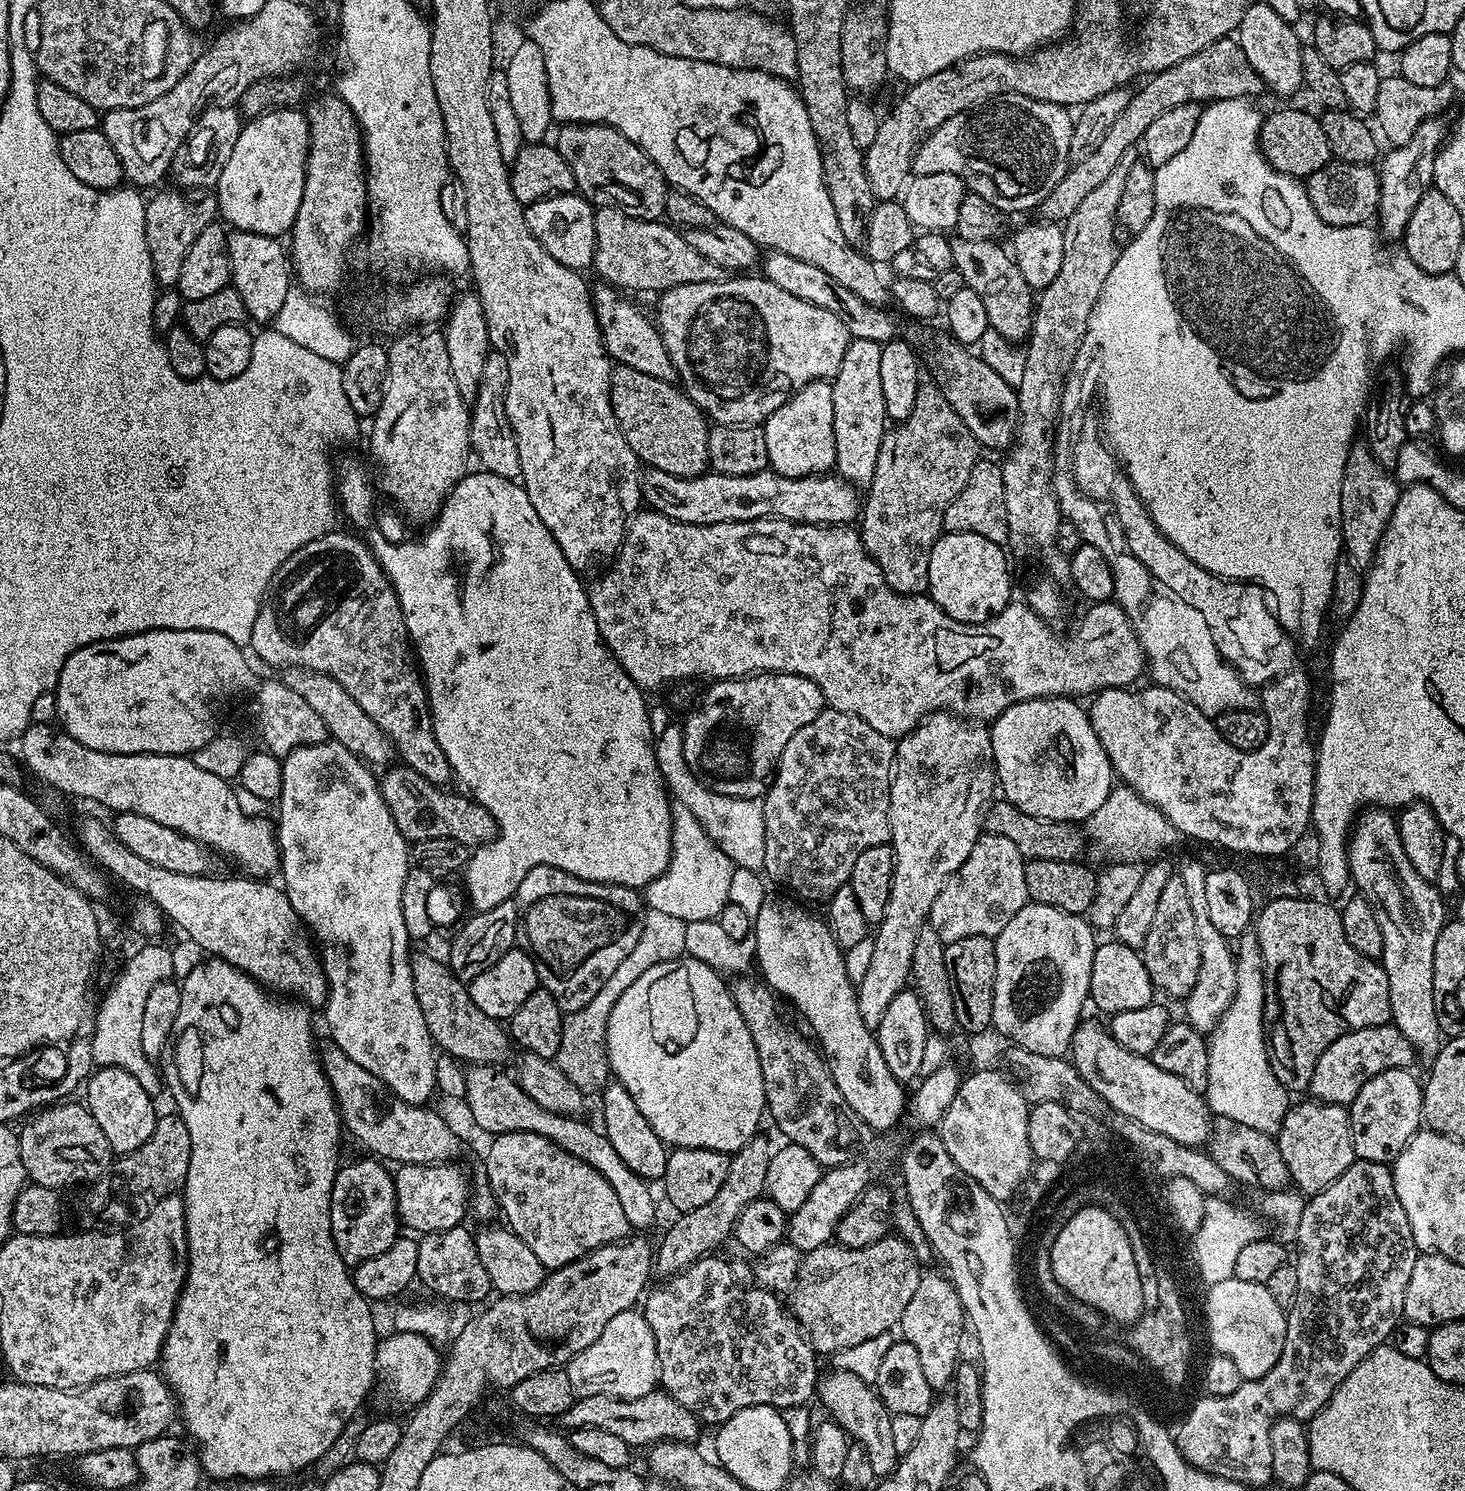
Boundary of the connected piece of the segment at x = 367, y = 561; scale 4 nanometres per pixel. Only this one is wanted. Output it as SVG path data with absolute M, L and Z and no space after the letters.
M333 530L327 532L322 538L318 538L314 542L310 542L306 546L302 546L294 554L290 554L290 558L286 558L286 562L282 562L282 566L278 566L278 570L274 574L274 578L270 582L266 593L266 607L261 611L259 618L256 620L256 631L254 633L254 648L260 651L260 656L268 664L280 664L284 660L284 628L292 631L292 636L296 640L301 640L304 645L300 648L299 663L304 668L313 672L324 673L336 679L346 693L354 698L355 702L370 716L389 737L395 751L398 753L399 759L403 761L407 767L412 768L418 774L422 774L422 778L426 778L432 784L441 786L447 785L453 779L452 768L448 765L446 754L442 754L442 746L438 746L438 742L434 738L434 730L432 729L432 712L428 708L428 689L424 686L424 678L420 670L419 663L414 655L412 641L408 638L406 630L406 622L402 614L402 606L398 602L396 592L392 589L392 583L388 581L388 575L384 573L384 567L376 559L376 553L371 547L368 548L356 536L351 536L348 532L340 532L341 530Z

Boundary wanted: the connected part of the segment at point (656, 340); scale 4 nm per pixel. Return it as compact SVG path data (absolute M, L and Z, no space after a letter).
M600 287L604 288L592 292L592 304L596 307L600 333L604 336L604 346L609 356L617 365L630 370L642 370L642 374L650 374L650 378L675 381L678 373L666 350L664 339L660 337L659 327L649 317L648 321L630 301L623 300L620 297L623 295L615 287Z

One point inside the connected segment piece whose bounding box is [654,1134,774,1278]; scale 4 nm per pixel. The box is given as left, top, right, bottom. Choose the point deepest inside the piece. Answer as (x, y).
(694, 1235)

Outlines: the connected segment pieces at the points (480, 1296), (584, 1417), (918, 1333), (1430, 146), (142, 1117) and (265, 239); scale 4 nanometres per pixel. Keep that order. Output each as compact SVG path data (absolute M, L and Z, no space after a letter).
M461 1226L419 1237L416 1280L444 1300L465 1300L468 1304L476 1304L479 1300L487 1301L494 1289L490 1274L486 1274L486 1269L482 1266L482 1258L478 1258L475 1235L466 1229L467 1227Z
M663 1390L651 1392L637 1400L613 1400L611 1396L581 1397L572 1403L570 1410L566 1410L566 1414L562 1418L562 1424L565 1424L568 1428L584 1428L580 1430L608 1432L611 1436L618 1437L625 1446L632 1446L632 1444L651 1446L665 1442L692 1442L695 1441L695 1436L702 1431L702 1425L696 1419L696 1415L690 1410L686 1410L686 1406L682 1406L674 1397L669 1396Z
M925 1271L918 1282L918 1290L914 1298L910 1298L910 1306L902 1314L898 1325L903 1339L918 1350L918 1358L922 1361L922 1371L926 1382L934 1390L944 1390L951 1385L956 1374L956 1365L961 1363L960 1335L966 1332L966 1313L958 1298L956 1288L947 1275L939 1276L936 1272Z
M1433 118L1422 122L1418 130L1414 130L1414 138L1410 142L1393 147L1388 157L1378 164L1380 174L1380 207L1378 221L1380 232L1388 240L1399 241L1403 237L1406 226L1410 222L1410 214L1414 214L1414 206L1423 198L1425 192L1433 187L1432 175L1436 154L1444 147L1446 124L1443 119Z
M97 1067L86 1081L88 1100L86 1107L94 1122L106 1134L106 1142L110 1142L113 1153L123 1154L138 1150L150 1134L154 1134L154 1126L158 1119L157 1101L146 1090L142 1090L138 1078L134 1074L126 1074L121 1068Z
M253 232L227 233L228 257L232 263L231 287L242 298L245 313L253 316L258 323L275 321L278 310L282 310L282 302L286 302L286 294L290 287L290 256L280 245L281 241L274 236L263 236Z

